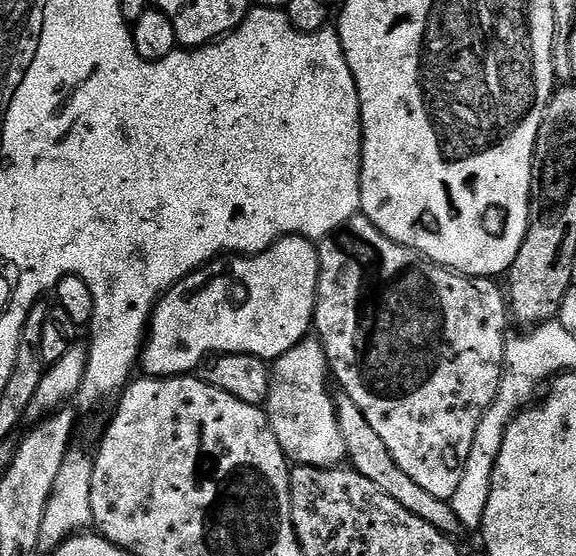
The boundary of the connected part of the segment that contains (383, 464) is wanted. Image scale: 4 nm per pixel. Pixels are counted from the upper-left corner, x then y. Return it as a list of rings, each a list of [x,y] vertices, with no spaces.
[[[343,393],[337,394],[334,402],[338,429],[342,429],[342,441],[346,445],[346,459],[352,470],[362,473],[362,477],[366,477],[366,481],[374,481],[374,485],[378,485],[378,489],[382,489],[382,493],[386,493],[386,497],[394,497],[394,501],[398,501],[398,505],[402,505],[402,509],[410,509],[410,513],[430,521],[430,525],[434,525],[434,529],[443,531],[449,537],[461,534],[462,528],[451,502],[426,493],[426,489],[422,489],[422,485],[417,485],[408,474],[402,473],[402,469],[398,469],[398,461],[394,461],[394,457],[390,457],[390,449],[386,449],[382,437],[378,437],[378,433],[370,425],[370,421],[366,421],[366,413],[362,413],[362,409],[358,409],[358,405],[354,405],[354,401],[350,401],[350,397]]]

